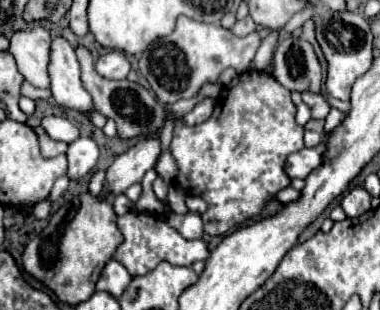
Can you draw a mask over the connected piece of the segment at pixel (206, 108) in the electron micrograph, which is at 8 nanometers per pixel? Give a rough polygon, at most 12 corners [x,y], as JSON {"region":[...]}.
{"region":[[203,98],[189,114],[185,124],[205,122],[215,106],[213,98]]}

